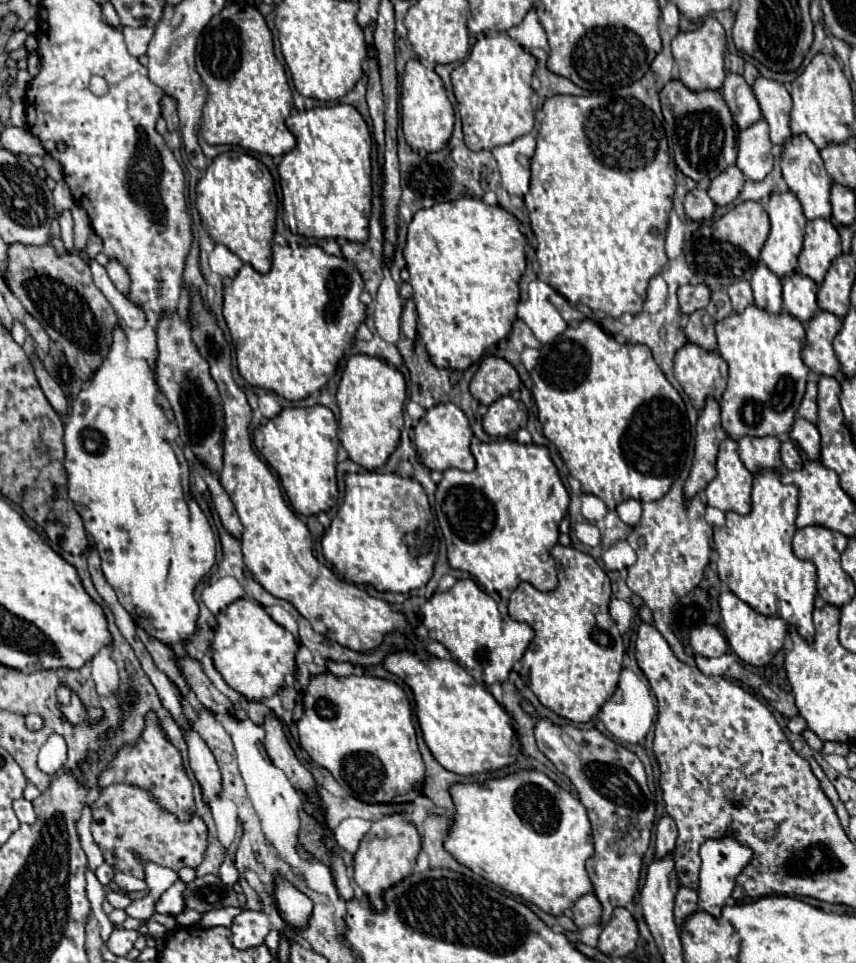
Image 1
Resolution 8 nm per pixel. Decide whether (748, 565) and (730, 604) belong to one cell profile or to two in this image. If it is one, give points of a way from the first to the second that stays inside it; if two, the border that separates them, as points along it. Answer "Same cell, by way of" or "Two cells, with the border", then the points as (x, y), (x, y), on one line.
Two cells, with the border (723, 588), (729, 589), (739, 600), (751, 606), (755, 612), (763, 616), (782, 618), (789, 628)

